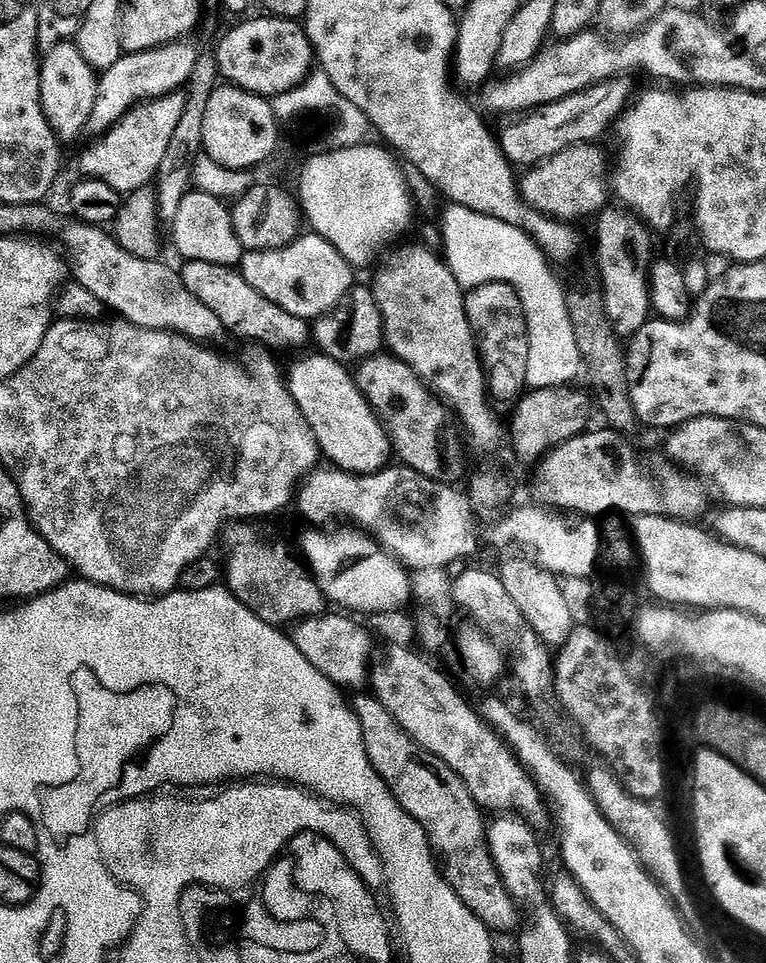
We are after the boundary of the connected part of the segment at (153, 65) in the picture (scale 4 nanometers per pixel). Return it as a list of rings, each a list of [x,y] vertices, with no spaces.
[[[188,42],[168,43],[142,53],[121,55],[116,63],[99,75],[94,90],[96,98],[99,102],[104,102],[109,96],[142,96],[148,102],[183,89],[198,62],[195,48],[186,43]]]

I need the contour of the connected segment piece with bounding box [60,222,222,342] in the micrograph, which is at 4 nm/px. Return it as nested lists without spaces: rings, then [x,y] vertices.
[[[71,222],[60,232],[64,243],[70,276],[75,283],[86,286],[105,309],[113,308],[117,317],[140,328],[158,328],[183,334],[189,340],[208,342],[211,336],[221,335],[218,318],[207,306],[202,306],[182,282],[179,271],[157,260],[143,260],[128,253],[111,231],[95,224]]]

